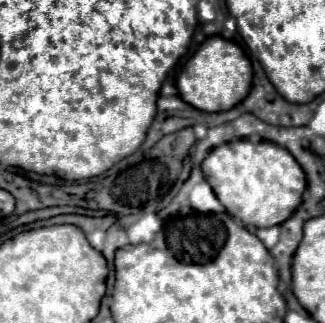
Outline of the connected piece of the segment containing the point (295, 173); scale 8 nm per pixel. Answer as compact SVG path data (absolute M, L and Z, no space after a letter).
M234 140L234 142L222 144L206 156L206 160L202 162L202 172L208 180L208 184L212 186L214 194L226 208L226 212L234 218L240 218L244 226L266 228L266 226L278 226L278 224L286 222L300 206L302 194L306 190L306 176L304 176L304 170L300 168L300 164L294 160L294 156L286 148L280 148L272 142L252 144L250 140Z

